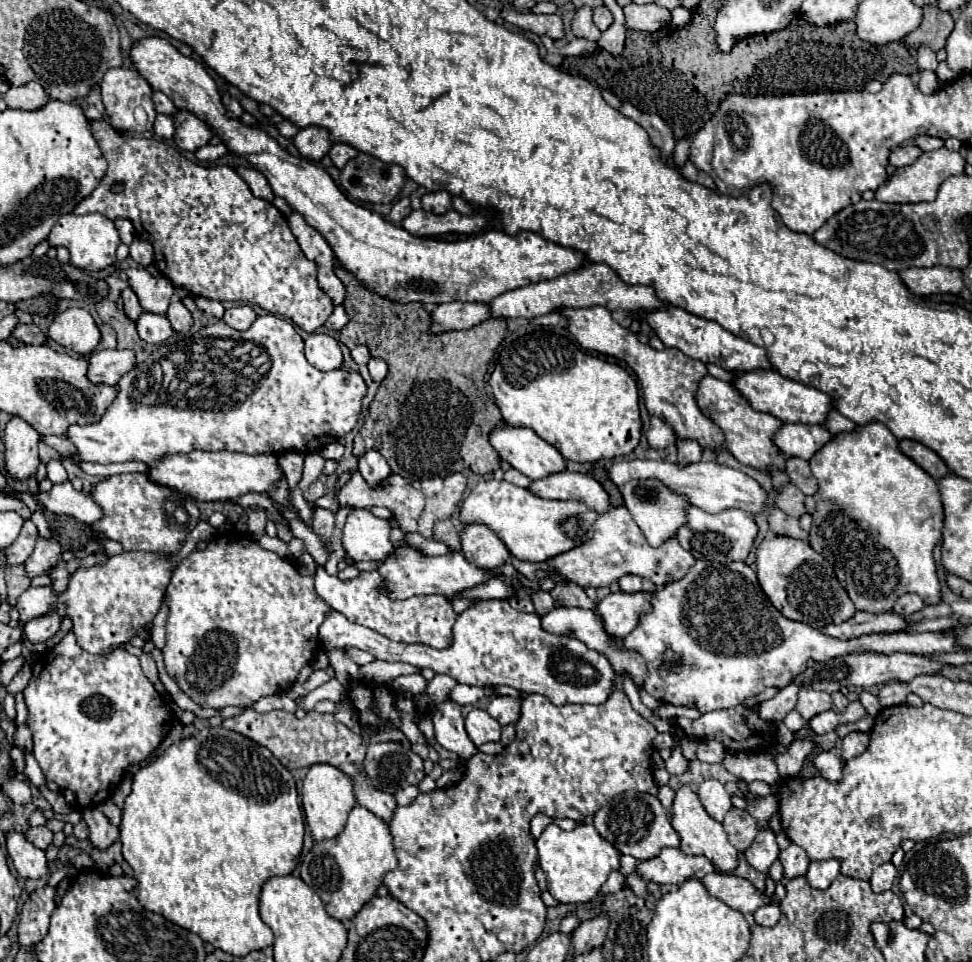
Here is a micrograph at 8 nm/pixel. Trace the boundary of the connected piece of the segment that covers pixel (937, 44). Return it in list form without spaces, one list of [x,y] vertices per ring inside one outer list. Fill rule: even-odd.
[[[923,6],[923,22],[917,30],[907,36],[907,44],[929,44],[933,50],[941,50],[947,42],[947,36],[953,30],[953,18],[949,12],[939,10],[937,6]]]

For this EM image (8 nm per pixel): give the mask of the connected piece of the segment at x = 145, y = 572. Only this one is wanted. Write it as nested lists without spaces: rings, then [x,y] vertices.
[[[123,552],[119,556],[109,556],[101,566],[95,564],[91,568],[77,568],[71,574],[67,590],[61,594],[55,594],[51,586],[25,590],[17,598],[17,610],[23,624],[51,612],[57,612],[61,618],[69,616],[73,622],[71,632],[75,634],[77,644],[91,654],[107,656],[153,622],[163,604],[165,588],[175,568],[177,566],[171,562],[171,556],[161,552]]]

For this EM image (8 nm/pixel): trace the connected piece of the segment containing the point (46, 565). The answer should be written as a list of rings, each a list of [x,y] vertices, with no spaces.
[[[51,530],[51,538],[37,536],[35,550],[29,556],[29,560],[25,562],[25,574],[29,578],[41,576],[41,574],[51,574],[53,566],[61,560],[61,554],[63,554],[63,548],[59,544],[55,530]]]

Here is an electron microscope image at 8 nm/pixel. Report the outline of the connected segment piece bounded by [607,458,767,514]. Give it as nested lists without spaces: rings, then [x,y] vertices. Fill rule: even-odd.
[[[621,458],[611,464],[607,474],[609,474],[609,480],[619,488],[629,480],[661,480],[669,490],[685,496],[693,506],[705,512],[711,512],[711,514],[717,514],[727,508],[739,508],[739,510],[755,514],[765,508],[765,500],[767,500],[767,494],[761,490],[761,486],[751,476],[743,474],[741,470],[717,464],[717,462],[697,462],[697,464],[679,466],[667,460]]]

